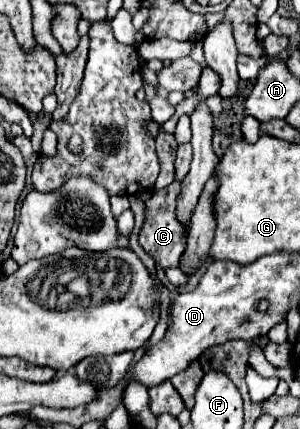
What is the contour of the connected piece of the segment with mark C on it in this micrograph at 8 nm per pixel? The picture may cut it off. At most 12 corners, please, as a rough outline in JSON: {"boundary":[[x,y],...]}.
{"boundary":[[182,181],[152,189],[138,235],[162,267],[178,267],[186,227],[176,219]]}

